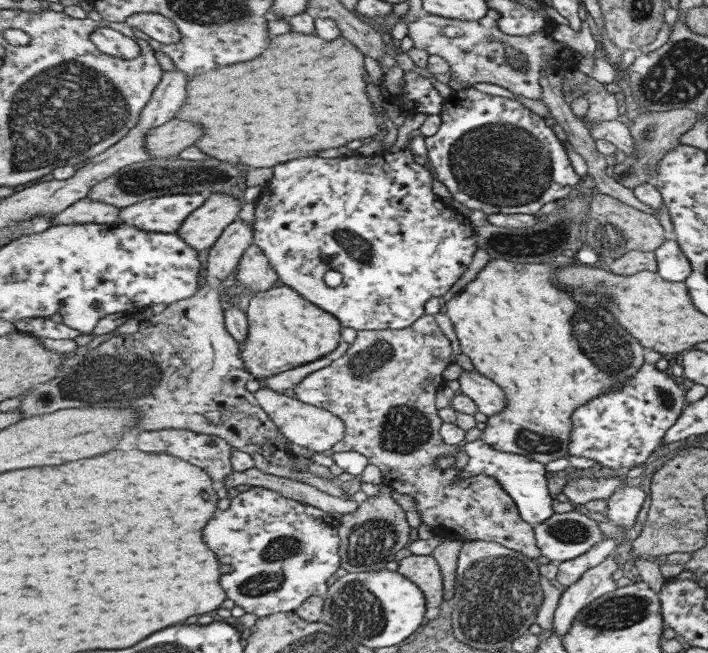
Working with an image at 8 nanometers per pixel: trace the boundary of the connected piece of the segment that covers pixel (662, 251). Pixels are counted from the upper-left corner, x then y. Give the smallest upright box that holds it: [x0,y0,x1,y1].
[652,238,691,282]

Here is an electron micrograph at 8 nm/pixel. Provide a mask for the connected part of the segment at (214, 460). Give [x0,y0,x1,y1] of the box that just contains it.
[137,429,234,485]

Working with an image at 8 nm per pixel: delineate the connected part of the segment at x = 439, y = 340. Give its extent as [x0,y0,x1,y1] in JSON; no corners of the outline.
[294,313,543,559]

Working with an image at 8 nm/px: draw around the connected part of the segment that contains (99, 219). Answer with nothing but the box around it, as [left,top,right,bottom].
[52,196,118,226]

